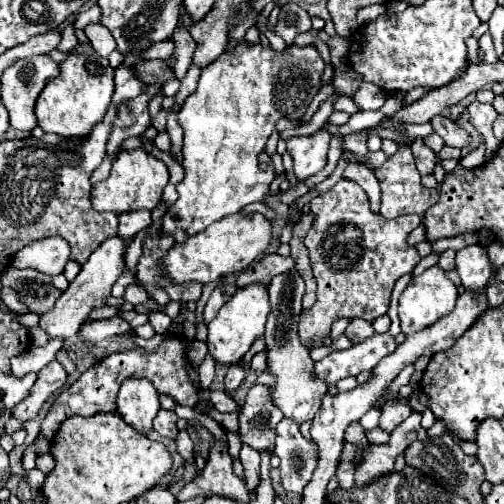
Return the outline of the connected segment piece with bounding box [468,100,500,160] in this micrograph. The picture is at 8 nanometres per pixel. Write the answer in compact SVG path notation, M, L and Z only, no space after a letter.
M477 100L468 106L468 114L472 126L474 126L474 128L484 136L484 140L486 140L486 160L490 160L492 152L496 152L496 148L498 148L498 144L500 144L500 142L494 138L494 134L492 134L492 124L494 124L494 120L496 120L498 114L496 114L496 110L492 108L492 104L481 103Z

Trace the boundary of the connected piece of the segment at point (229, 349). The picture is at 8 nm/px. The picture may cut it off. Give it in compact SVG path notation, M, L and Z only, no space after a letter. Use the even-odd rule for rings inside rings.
M250 284L238 288L218 316L208 324L208 352L222 364L236 364L248 352L252 342L264 334L264 324L270 314L268 284Z

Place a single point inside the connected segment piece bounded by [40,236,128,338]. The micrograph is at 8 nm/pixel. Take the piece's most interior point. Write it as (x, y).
(89, 290)

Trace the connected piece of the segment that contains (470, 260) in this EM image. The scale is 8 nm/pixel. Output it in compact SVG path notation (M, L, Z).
M468 246L456 252L456 272L462 280L462 288L480 292L486 288L492 274L486 250L482 246Z

